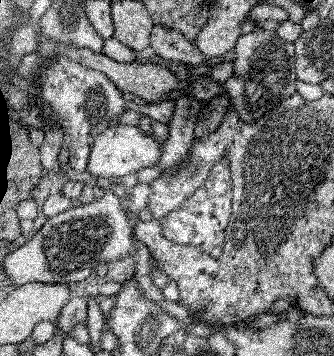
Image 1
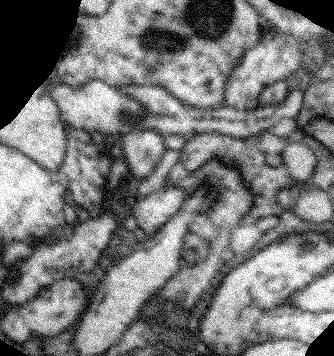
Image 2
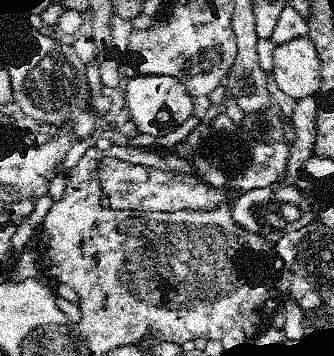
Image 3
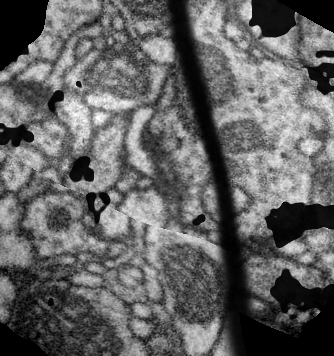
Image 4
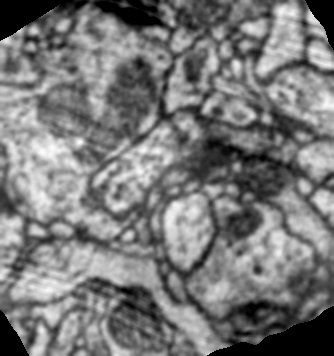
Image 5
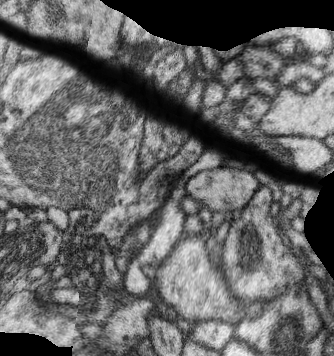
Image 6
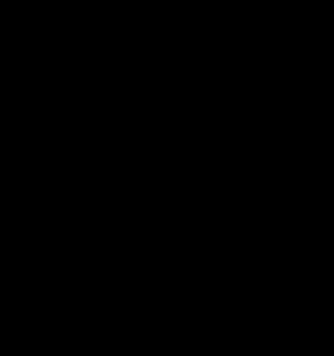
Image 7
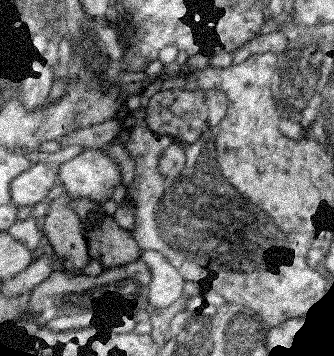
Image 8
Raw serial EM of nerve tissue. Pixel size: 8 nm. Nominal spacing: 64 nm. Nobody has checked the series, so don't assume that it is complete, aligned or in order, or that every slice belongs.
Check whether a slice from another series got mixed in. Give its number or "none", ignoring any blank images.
2

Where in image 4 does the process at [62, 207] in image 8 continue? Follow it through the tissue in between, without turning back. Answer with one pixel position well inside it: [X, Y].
[69, 109]

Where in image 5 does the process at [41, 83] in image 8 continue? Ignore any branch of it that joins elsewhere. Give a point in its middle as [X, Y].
[174, 284]

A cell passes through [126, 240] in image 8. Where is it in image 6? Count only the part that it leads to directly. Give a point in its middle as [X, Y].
[185, 279]

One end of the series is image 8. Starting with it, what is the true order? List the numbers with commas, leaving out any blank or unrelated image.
8, 4, 6, 1, 3, 5

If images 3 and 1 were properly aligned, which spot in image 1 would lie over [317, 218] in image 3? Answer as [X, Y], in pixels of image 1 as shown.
[292, 42]

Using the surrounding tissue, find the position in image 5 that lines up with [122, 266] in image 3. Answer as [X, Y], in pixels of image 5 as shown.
[52, 133]

